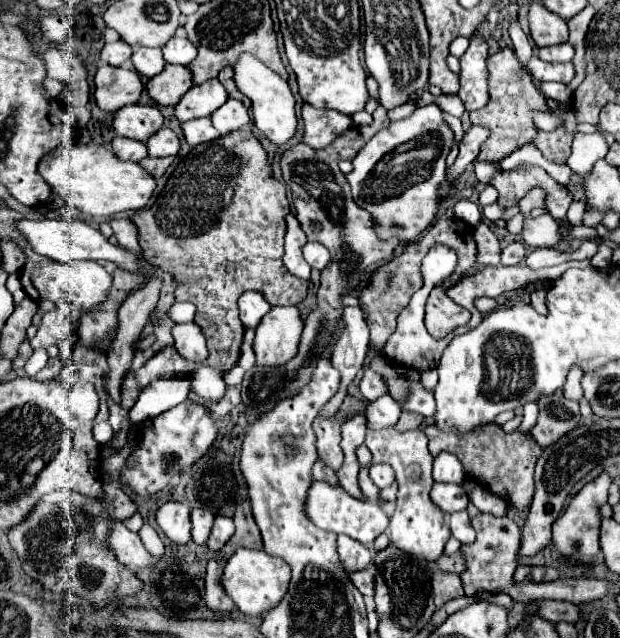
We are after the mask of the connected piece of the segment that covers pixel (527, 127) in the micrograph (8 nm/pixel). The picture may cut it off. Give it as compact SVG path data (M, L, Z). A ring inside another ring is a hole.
M504 46L496 54L492 54L488 58L488 72L490 72L490 78L488 78L490 102L484 108L470 114L470 120L474 126L488 126L488 132L490 132L484 146L480 148L478 158L490 160L490 162L500 162L504 156L518 150L520 146L534 142L542 150L544 158L548 158L550 162L556 162L556 164L564 164L570 154L572 134L568 134L564 128L560 128L556 132L542 132L534 126L532 114L536 110L548 110L546 96L534 84L528 70L520 66L514 50L510 46Z

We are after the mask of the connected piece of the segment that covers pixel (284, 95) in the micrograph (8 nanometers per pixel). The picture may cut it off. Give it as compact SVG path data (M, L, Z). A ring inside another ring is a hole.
M242 54L234 66L234 80L238 84L238 88L252 100L252 114L254 114L254 124L260 132L264 132L264 136L276 144L276 146L284 146L288 144L294 134L296 134L296 126L298 126L298 118L296 118L296 98L288 86L286 80L282 80L276 72L272 72L270 68L266 68L260 60L256 60L250 54Z

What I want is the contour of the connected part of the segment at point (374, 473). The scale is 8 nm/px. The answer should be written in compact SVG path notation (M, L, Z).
M388 464L370 466L370 478L378 488L386 488L394 482L394 470Z

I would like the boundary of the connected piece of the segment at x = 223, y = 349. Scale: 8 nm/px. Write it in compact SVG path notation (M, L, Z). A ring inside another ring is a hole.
M234 130L220 136L216 142L194 146L190 154L178 162L156 202L146 212L138 210L130 216L138 228L142 258L174 276L178 282L178 302L186 300L196 304L198 312L194 322L202 328L210 352L206 366L218 368L222 372L236 366L244 336L236 302L244 290L260 290L272 306L298 304L306 298L308 282L292 276L282 264L288 212L290 204L286 198L286 186L274 178L266 150L250 130Z

